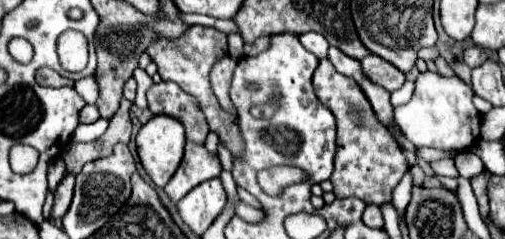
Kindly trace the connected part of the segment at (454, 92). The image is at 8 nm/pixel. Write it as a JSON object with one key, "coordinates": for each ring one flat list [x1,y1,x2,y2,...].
{"coordinates":[[423,72,415,80,413,98,395,108,395,122,415,146,431,146,437,150,463,152,469,150,481,134,481,114,473,106,473,90,459,76,441,76]]}

